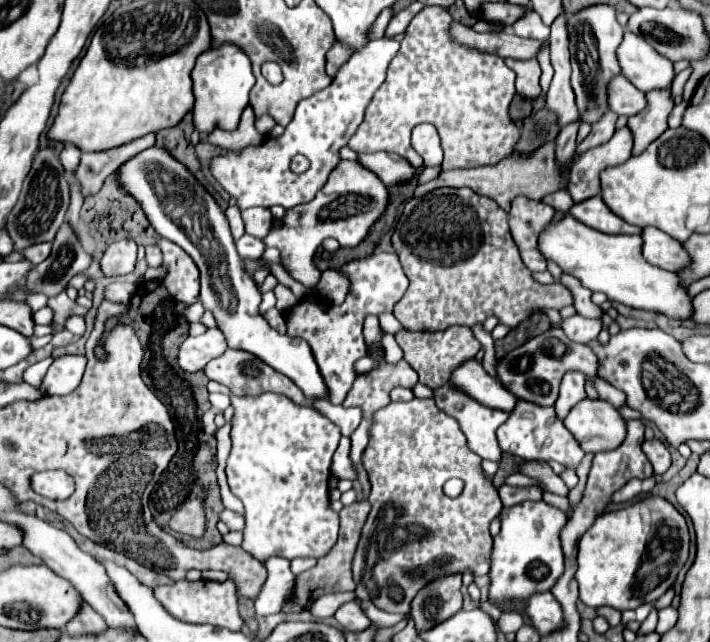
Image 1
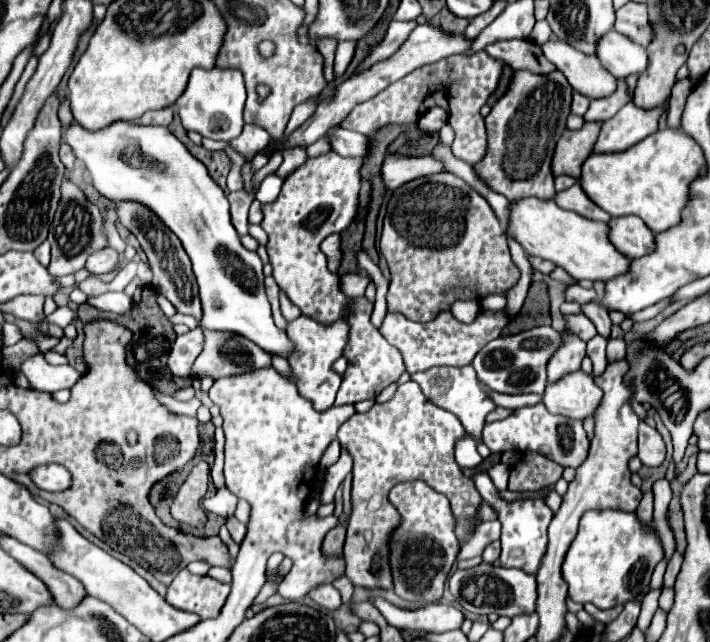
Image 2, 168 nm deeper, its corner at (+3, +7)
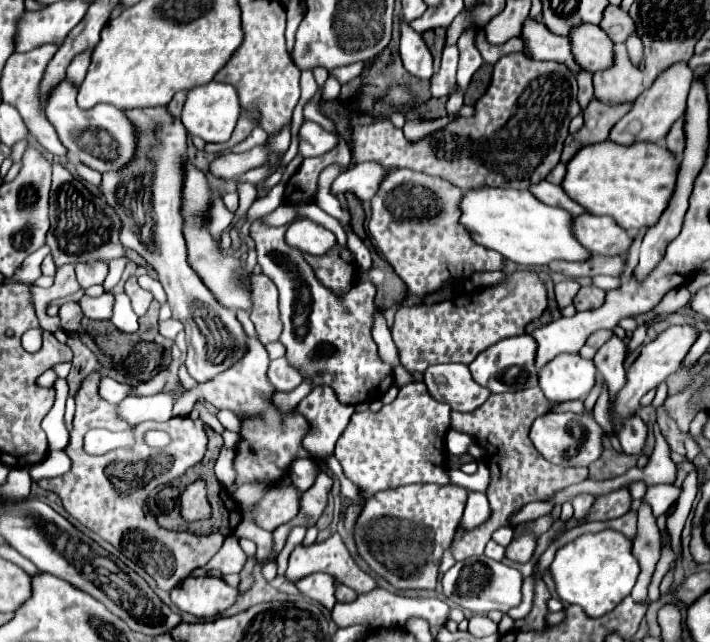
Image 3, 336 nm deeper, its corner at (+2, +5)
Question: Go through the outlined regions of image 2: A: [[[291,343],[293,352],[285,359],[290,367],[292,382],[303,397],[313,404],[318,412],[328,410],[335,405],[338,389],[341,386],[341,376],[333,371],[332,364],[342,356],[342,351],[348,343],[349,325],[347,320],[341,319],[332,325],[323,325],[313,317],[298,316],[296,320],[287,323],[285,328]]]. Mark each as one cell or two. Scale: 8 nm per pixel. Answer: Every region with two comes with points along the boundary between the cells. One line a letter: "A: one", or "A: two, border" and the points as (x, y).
A: one

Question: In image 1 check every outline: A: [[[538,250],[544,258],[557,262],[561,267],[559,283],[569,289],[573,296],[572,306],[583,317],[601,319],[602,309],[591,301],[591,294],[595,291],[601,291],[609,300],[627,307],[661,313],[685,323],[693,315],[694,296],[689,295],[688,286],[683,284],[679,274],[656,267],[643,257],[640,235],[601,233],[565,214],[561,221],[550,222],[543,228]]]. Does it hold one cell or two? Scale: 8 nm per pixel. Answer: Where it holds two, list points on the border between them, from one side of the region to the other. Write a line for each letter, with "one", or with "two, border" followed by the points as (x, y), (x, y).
A: two, border (562, 272), (572, 274), (592, 291)

